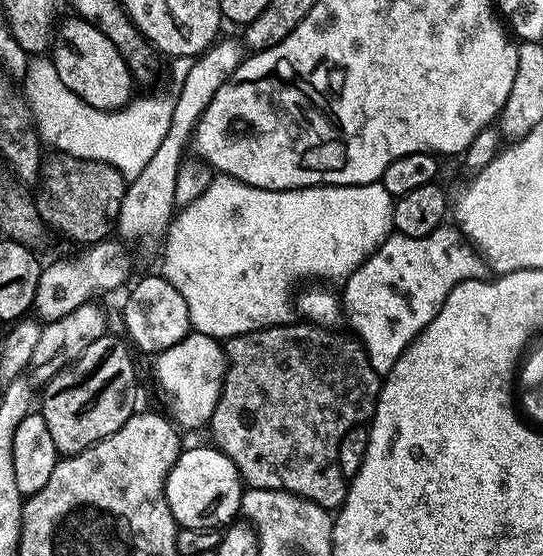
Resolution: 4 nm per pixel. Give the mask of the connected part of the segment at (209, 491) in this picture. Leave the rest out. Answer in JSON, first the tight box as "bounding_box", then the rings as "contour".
{"bounding_box":[167,444,245,530],"contour":[[[211,444],[195,446],[192,450],[184,449],[167,473],[167,503],[175,517],[176,527],[184,530],[213,530],[236,521],[241,514],[244,489],[245,483],[231,457]]]}

